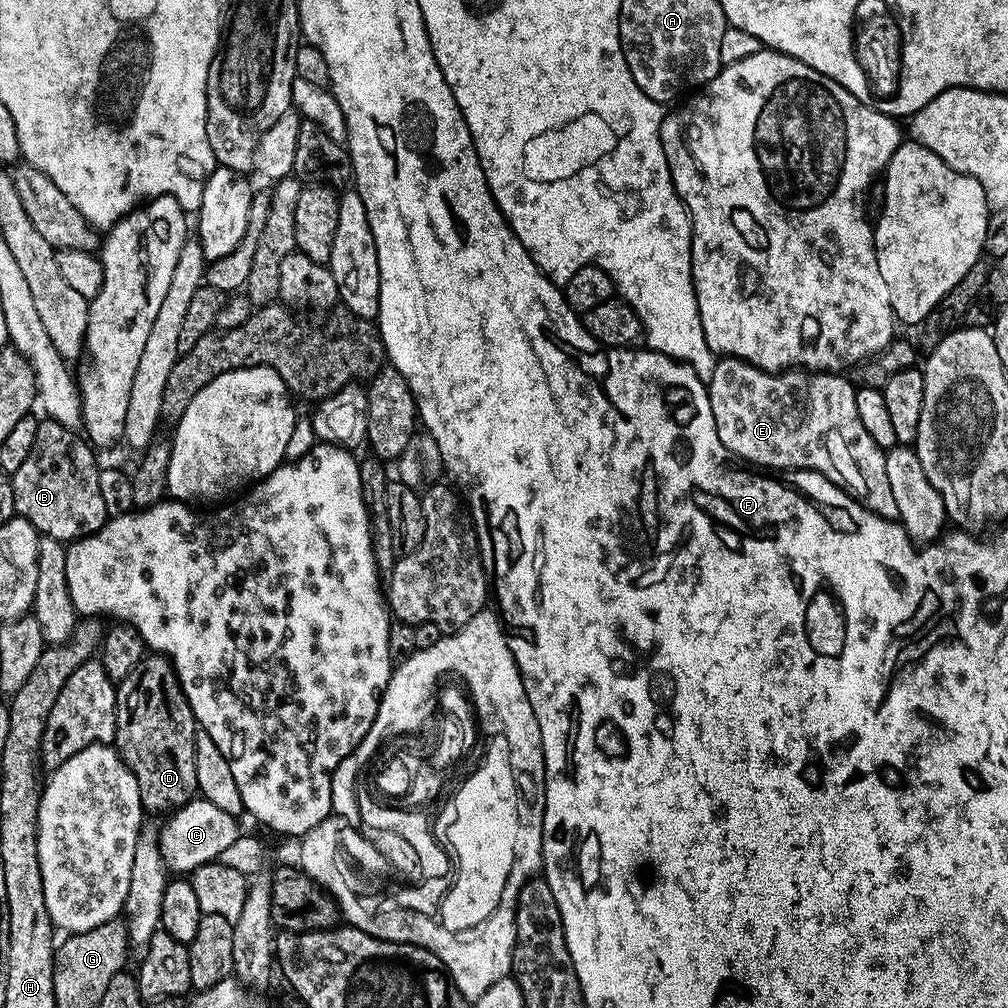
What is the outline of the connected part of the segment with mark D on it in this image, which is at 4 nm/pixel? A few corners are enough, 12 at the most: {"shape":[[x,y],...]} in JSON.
{"shape":[[167,656],[116,689],[114,747],[149,813],[197,795],[196,715]]}

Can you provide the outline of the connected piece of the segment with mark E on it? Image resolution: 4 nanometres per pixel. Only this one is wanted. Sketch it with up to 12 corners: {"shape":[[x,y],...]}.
{"shape":[[717,359],[722,446],[821,472],[887,520],[886,452],[847,375]]}

